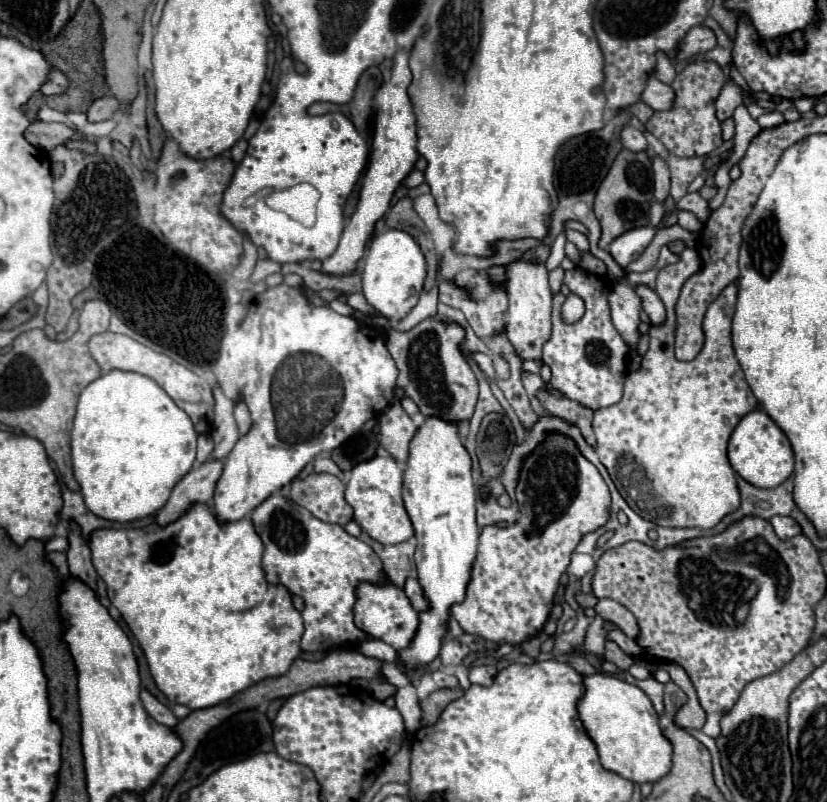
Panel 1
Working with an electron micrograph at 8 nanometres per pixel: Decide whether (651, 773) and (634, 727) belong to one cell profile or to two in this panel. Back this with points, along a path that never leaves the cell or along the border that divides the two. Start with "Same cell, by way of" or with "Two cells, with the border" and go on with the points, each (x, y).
Same cell, by way of (647, 750)

